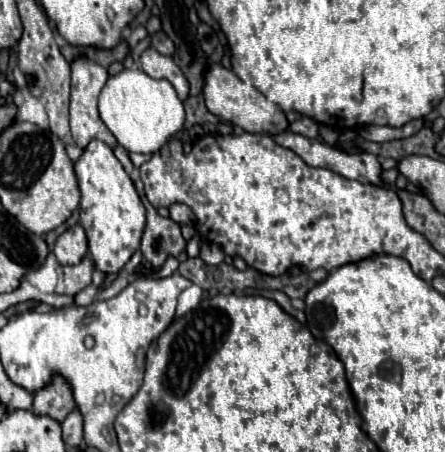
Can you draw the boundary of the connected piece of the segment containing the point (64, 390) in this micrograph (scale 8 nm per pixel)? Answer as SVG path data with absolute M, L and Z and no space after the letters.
M54 377L54 381L48 387L36 391L32 411L36 415L48 415L50 419L62 423L74 407L76 405L72 399L70 385L62 377Z

